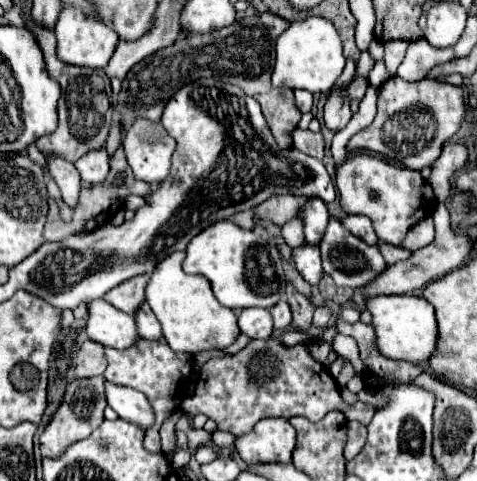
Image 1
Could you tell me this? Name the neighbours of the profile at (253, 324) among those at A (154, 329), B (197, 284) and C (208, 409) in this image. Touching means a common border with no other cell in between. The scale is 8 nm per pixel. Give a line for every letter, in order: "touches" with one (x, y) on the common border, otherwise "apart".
A: apart
B: touches (237, 323)
C: touches (260, 338)

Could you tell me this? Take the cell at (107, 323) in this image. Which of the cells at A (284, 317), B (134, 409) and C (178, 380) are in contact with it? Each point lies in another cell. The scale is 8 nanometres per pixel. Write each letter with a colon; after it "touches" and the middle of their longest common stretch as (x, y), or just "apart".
A: apart
B: apart
C: touches (123, 348)

